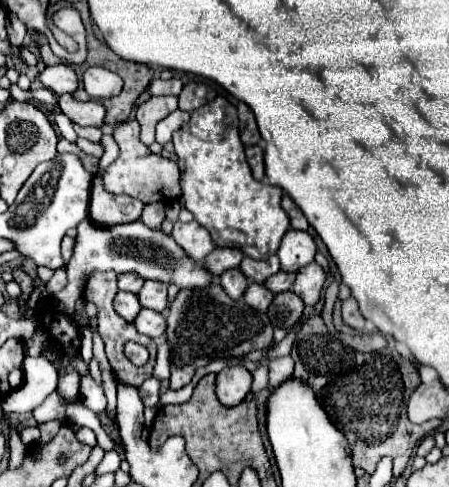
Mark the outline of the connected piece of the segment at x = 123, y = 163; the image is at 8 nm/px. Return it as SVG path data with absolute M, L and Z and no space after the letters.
M128 120L116 126L114 140L120 146L120 156L114 164L104 172L104 188L112 194L128 194L132 198L142 200L144 204L152 202L174 202L180 200L180 168L174 160L166 160L158 154L152 154L148 146L140 142L140 124L136 120Z

